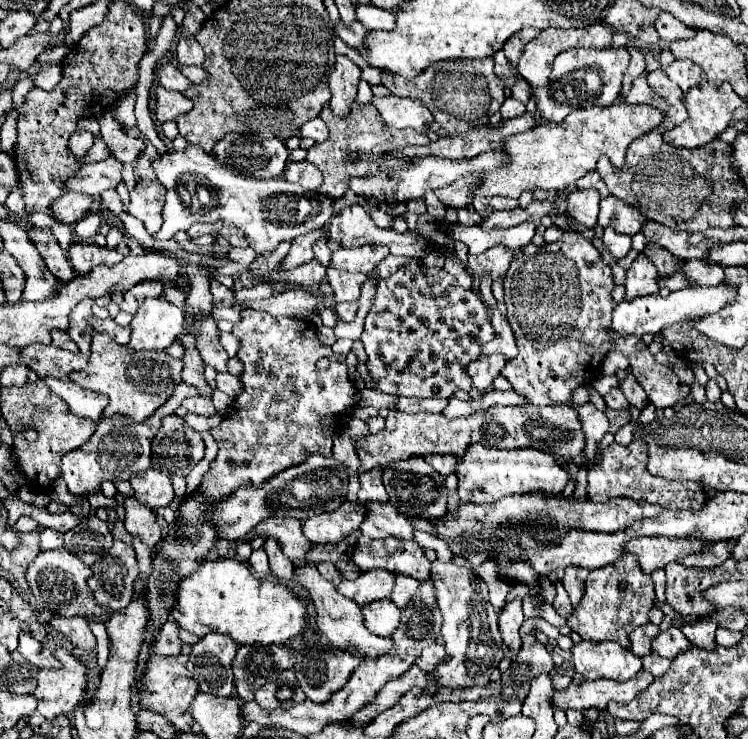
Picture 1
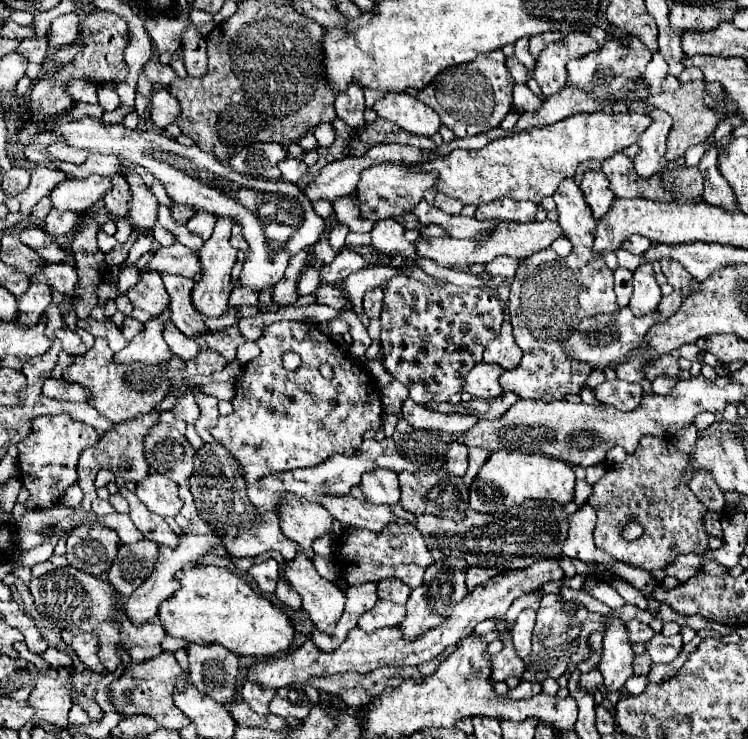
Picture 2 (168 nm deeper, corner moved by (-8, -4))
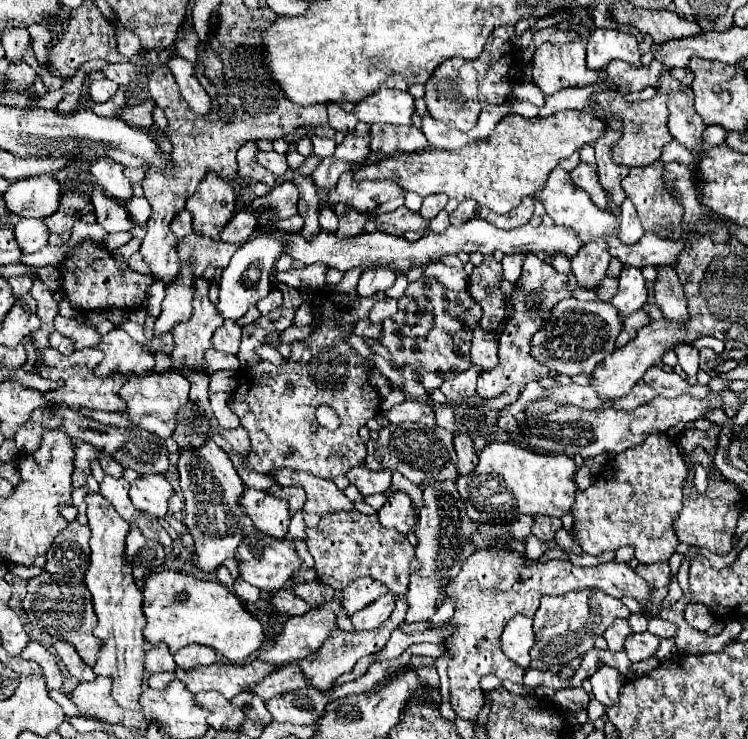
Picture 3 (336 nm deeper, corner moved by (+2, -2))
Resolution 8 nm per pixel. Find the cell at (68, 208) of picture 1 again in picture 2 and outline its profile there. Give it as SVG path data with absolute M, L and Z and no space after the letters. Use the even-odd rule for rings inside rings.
M52 208L44 220L44 230L56 240L56 238L68 234L70 230L74 230L80 216L82 216L80 212L58 212L58 208Z

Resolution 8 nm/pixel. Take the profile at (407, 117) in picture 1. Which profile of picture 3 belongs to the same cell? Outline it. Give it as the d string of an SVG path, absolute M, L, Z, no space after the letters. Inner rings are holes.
M382 84L374 94L360 100L352 114L366 124L410 124L410 116L414 114L414 98L408 92Z

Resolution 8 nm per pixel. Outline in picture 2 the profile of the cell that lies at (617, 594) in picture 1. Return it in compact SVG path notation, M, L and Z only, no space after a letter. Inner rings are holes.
M604 616L604 638L602 638L602 660L600 660L600 672L604 676L604 686L610 692L620 690L624 682L634 676L632 662L634 652L628 644L628 628L626 624L612 616Z

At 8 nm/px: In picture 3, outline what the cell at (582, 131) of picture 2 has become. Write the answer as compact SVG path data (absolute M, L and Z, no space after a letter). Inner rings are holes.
M564 110L548 118L522 118L522 116L508 116L502 120L490 136L484 140L476 140L468 146L462 146L458 150L438 150L438 148L426 148L422 152L412 154L396 154L390 158L382 158L374 164L364 164L354 172L354 178L360 180L388 180L390 176L398 178L398 184L406 192L416 192L420 198L426 198L430 194L442 192L448 198L454 200L476 200L478 204L488 206L496 214L506 214L512 208L520 204L524 196L532 196L536 190L542 190L548 174L558 166L560 160L570 158L576 150L580 150L586 144L594 144L606 130L606 124L598 120L594 114L586 110Z

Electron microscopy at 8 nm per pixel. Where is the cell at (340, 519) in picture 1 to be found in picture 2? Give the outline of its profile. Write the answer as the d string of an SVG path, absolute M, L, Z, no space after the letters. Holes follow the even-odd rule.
M284 494L284 502L280 506L282 532L296 540L304 550L312 548L312 542L320 536L328 536L334 530L336 518L330 512L314 502L300 500L298 496Z

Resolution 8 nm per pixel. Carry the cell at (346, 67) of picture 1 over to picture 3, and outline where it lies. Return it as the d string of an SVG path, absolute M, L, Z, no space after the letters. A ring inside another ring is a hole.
M328 104L328 124L336 130L336 132L354 132L358 120L344 112L338 104Z

